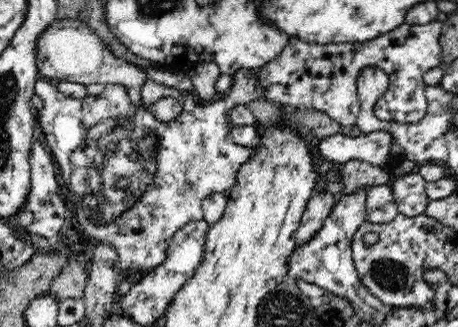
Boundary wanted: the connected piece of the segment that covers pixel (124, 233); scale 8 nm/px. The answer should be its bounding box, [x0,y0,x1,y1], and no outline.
[34,68,262,273]

